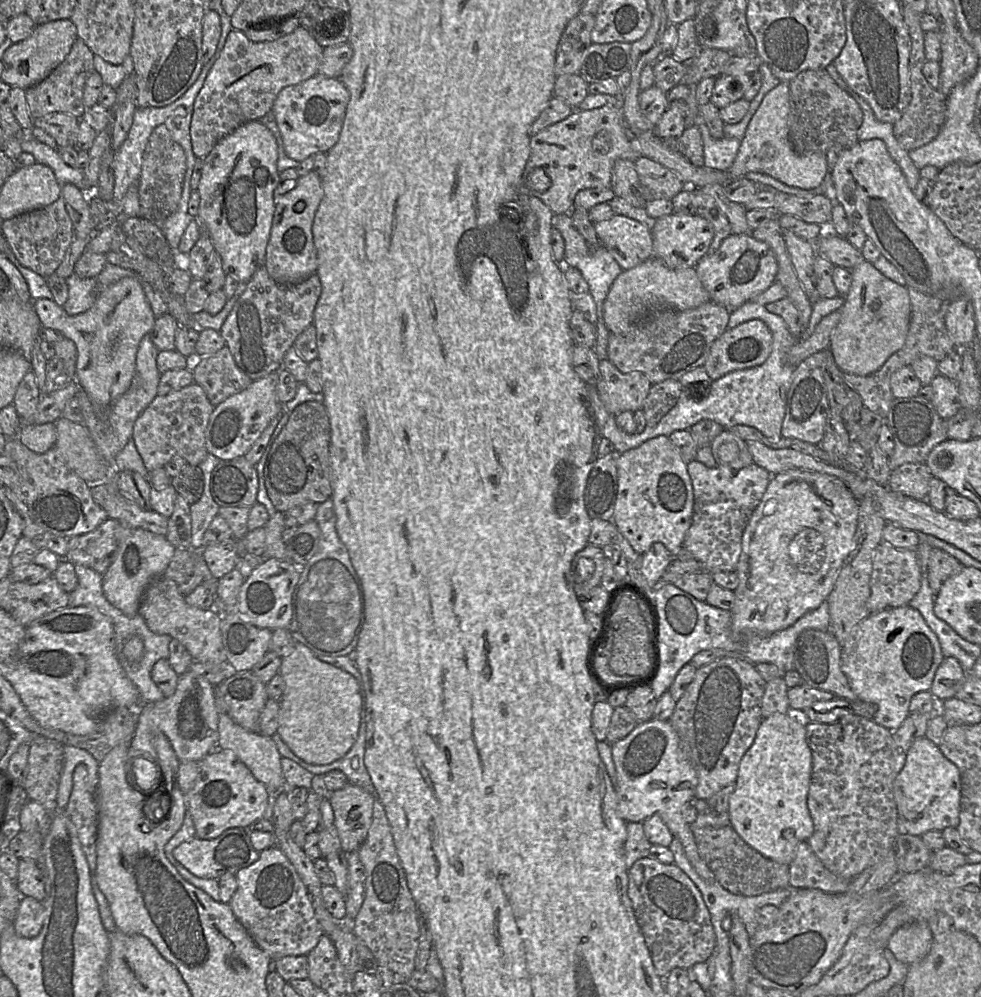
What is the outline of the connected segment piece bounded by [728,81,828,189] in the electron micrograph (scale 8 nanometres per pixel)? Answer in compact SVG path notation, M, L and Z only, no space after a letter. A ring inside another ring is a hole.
M780 81L764 96L747 126L737 156L728 169L728 174L733 179L744 177L748 172L758 172L767 174L788 186L802 189L814 189L822 183L828 170L826 154L821 152L809 155L797 154L789 140L789 117L789 82Z

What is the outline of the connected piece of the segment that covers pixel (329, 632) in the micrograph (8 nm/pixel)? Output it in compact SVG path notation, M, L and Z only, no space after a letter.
M332 498L318 504L315 521L320 529L318 551L300 568L300 578L293 592L292 619L289 631L295 642L302 643L314 654L346 656L356 650L365 622L365 604L362 585L350 560L349 552L336 530L336 516Z

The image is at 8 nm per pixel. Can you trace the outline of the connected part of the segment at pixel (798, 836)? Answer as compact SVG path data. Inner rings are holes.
M791 711L763 718L752 745L740 761L735 789L729 799L730 826L763 856L790 865L797 846L807 842L814 831L807 807L811 772L812 755L806 741L805 721Z

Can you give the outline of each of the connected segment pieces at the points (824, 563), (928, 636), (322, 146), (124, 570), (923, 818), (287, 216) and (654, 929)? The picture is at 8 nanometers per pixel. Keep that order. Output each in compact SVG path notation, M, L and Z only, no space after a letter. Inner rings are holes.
M804 469L773 475L743 531L741 553L735 567L738 585L731 609L733 631L772 634L793 625L824 602L843 563L855 548L858 515L858 500L844 482L833 475Z
M909 605L869 614L841 648L841 670L852 691L858 699L876 706L872 720L889 730L899 728L910 714L910 701L916 693L930 690L943 659L936 634Z
M315 74L313 77L283 88L277 95L274 113L286 155L301 162L317 153L327 153L338 141L343 126L349 92L339 78Z
M124 526L123 538L119 541L114 560L103 574L106 599L128 616L137 614L146 588L166 571L175 550L165 536L142 528Z
M923 736L908 750L905 764L894 780L894 798L901 831L922 836L930 830L957 828L960 821L961 777L940 747Z
M311 170L308 174L298 177L293 189L276 199L270 239L266 248L265 267L270 277L282 286L297 284L315 273L317 269L312 225L322 198L321 178ZM298 201L305 203L305 209L299 213L294 210L294 205Z
M643 857L635 861L628 869L628 896L632 902L634 913L644 936L645 943L650 951L652 962L659 977L665 977L674 968L691 969L696 963L706 961L712 954L716 943L716 936L711 922L711 916L706 907L702 894L693 881L674 863L665 864L651 857Z

